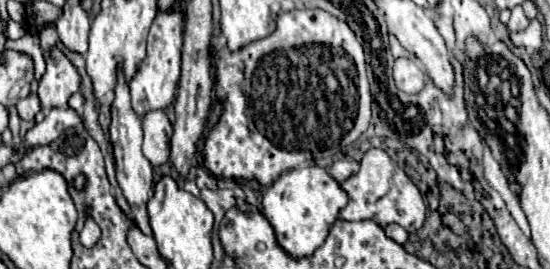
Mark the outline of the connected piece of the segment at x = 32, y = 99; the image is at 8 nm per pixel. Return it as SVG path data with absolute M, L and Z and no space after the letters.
M32 92L28 98L20 100L20 102L16 104L16 110L18 110L18 116L20 116L22 120L26 120L26 122L34 122L34 116L42 110L42 104L40 104L36 92Z

